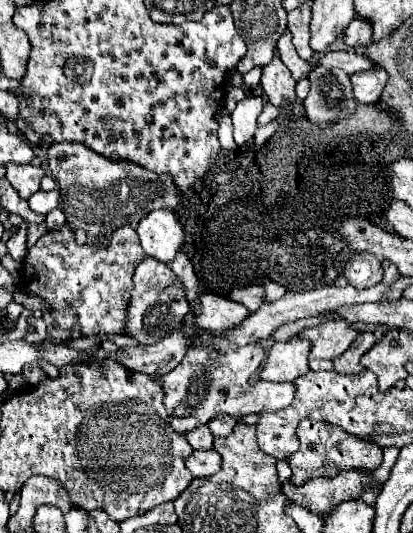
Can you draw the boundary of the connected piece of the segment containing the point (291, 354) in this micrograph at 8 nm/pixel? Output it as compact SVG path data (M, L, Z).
M292 336L286 342L274 342L268 358L262 366L262 380L292 382L308 372L308 354L312 342L300 336Z

